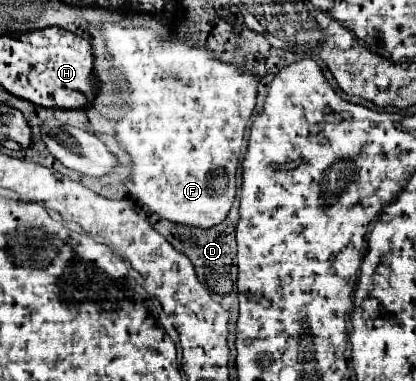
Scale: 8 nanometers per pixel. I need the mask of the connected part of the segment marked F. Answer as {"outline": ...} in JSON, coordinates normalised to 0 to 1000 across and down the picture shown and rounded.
{"outline":[[[329,73],[329,79],[300,79],[286,84],[286,94],[276,94],[276,115],[267,115],[267,136],[272,147],[272,173],[276,184],[300,194],[300,210],[310,220],[310,273],[320,278],[320,289],[310,289],[296,310],[286,310],[286,373],[296,378],[296,388],[320,409],[320,451],[315,462],[300,472],[305,493],[344,525],[344,535],[353,535],[368,556],[377,556],[382,567],[411,577],[411,583],[430,583],[430,588],[450,588],[450,593],[478,593],[478,598],[507,598],[517,588],[526,588],[531,577],[541,577],[560,520],[565,520],[565,451],[575,436],[575,415],[579,415],[579,383],[584,383],[584,357],[589,357],[589,336],[608,310],[608,289],[613,289],[613,252],[618,252],[618,205],[579,178],[565,178],[555,168],[536,168],[522,152],[512,152],[498,131],[450,115],[450,110],[430,110],[430,115],[411,115],[411,110],[382,110],[382,94],[373,84]]]}

